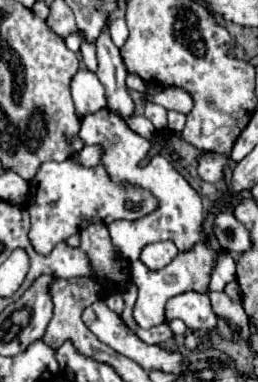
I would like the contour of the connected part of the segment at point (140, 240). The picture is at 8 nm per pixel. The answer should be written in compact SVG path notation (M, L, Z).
M103 108L99 112L87 114L81 118L81 132L79 138L85 144L101 144L103 146L103 166L107 168L111 180L115 182L131 182L135 186L141 186L145 190L151 190L153 196L159 198L159 208L157 212L127 222L127 220L117 220L111 222L109 234L113 240L115 250L119 252L119 256L123 256L125 260L137 260L141 250L149 244L161 242L161 240L171 240L175 242L175 246L179 250L187 250L191 248L195 242L203 240L203 206L201 206L201 198L195 192L195 188L173 168L173 164L157 154L153 158L149 158L149 148L151 142L147 138L141 138L139 134L135 134L121 116L117 116L115 112Z

